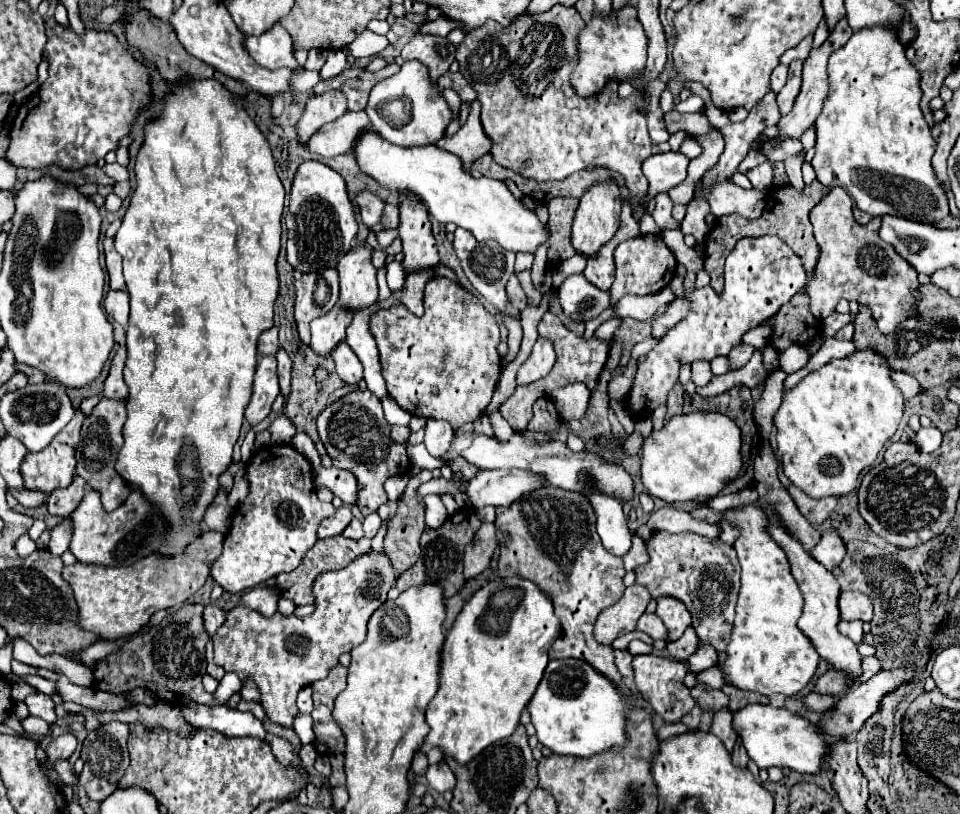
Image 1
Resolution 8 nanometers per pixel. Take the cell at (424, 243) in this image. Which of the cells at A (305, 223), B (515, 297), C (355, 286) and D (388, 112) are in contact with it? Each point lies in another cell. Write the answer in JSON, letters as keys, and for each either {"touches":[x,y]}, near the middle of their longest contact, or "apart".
{"A":"apart","B":"apart","C":"apart","D":"apart"}

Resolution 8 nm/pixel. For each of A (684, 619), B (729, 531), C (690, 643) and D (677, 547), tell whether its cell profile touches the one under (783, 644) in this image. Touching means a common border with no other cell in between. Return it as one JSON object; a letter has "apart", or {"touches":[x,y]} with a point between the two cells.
{"A":"apart","B":{"touches":[736,526]},"C":"apart","D":{"touches":[737,596]}}

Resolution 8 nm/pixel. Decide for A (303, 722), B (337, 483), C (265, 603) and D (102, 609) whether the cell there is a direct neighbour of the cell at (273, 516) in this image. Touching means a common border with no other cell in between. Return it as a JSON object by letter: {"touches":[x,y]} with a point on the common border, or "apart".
{"A":"apart","B":{"touches":[314,479]},"C":{"touches":[252,587]},"D":{"touches":[218,557]}}

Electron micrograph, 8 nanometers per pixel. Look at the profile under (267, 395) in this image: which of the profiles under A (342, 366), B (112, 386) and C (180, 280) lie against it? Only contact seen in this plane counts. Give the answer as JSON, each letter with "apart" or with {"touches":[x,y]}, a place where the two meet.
{"A":"apart","B":"apart","C":{"touches":[252,389]}}

